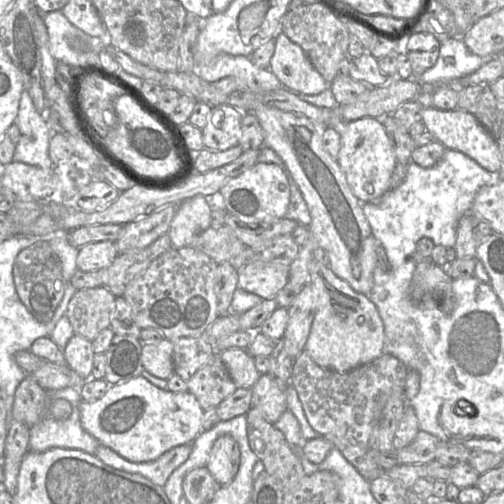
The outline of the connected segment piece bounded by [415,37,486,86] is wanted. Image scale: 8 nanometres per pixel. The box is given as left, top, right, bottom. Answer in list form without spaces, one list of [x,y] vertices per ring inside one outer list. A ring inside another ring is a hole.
[[[453,37],[441,42],[436,63],[415,80],[423,86],[455,83],[478,70],[485,60],[472,53],[461,37]]]

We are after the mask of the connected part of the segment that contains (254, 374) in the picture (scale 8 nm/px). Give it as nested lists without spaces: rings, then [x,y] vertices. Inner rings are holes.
[[[229,348],[219,356],[237,388],[252,388],[262,375],[255,367],[255,357],[244,348]]]

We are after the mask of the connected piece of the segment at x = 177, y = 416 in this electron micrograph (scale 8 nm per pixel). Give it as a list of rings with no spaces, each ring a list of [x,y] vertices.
[[[142,376],[111,385],[107,393],[94,402],[79,404],[83,429],[98,441],[131,462],[157,459],[170,449],[191,444],[202,432],[204,410],[189,391],[160,389]]]

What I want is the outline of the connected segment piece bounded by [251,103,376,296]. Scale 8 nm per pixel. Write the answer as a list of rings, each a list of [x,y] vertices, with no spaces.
[[[259,103],[251,113],[256,116],[263,129],[264,146],[275,151],[282,159],[288,176],[292,178],[299,188],[311,216],[311,222],[307,226],[308,238],[300,246],[297,257],[289,265],[287,287],[295,290],[298,294],[308,284],[312,252],[321,248],[328,257],[328,267],[333,273],[347,282],[354,291],[369,296],[373,287],[373,272],[376,266],[376,239],[364,215],[362,202],[353,194],[337,160],[331,157],[322,145],[321,126],[318,126],[302,114],[282,111],[263,103]]]

